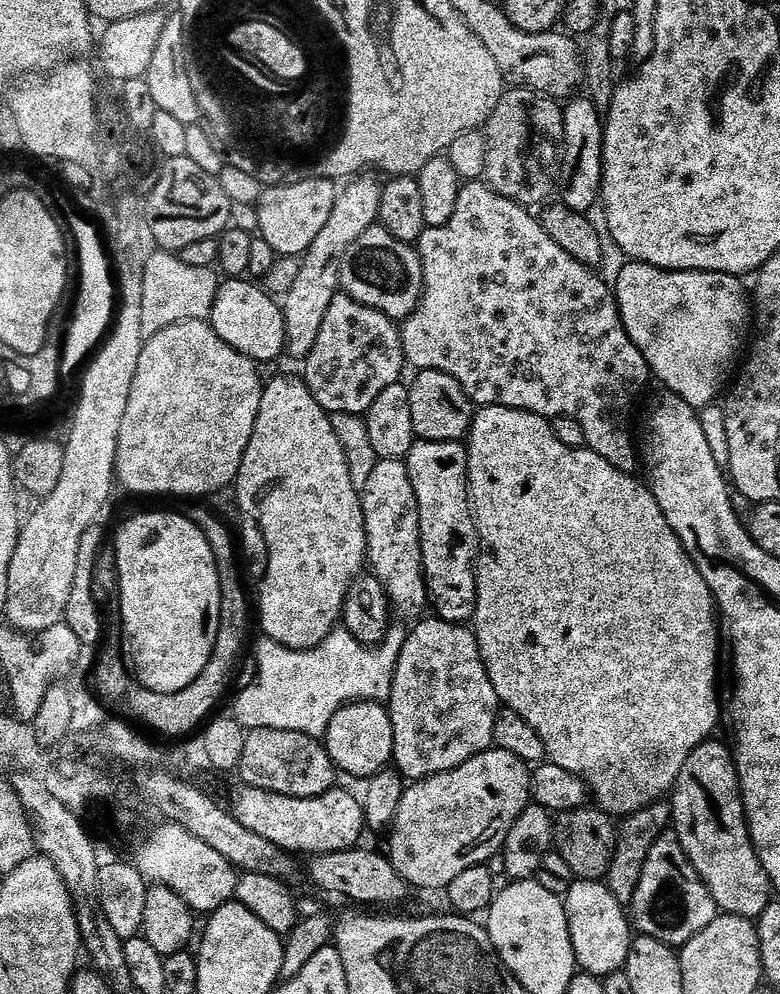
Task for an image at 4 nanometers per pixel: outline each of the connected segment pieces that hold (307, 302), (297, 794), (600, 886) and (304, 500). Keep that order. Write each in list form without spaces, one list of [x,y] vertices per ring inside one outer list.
[[[369,174],[357,175],[349,179],[343,185],[343,188],[339,191],[335,200],[332,214],[330,214],[326,225],[322,228],[321,232],[318,233],[314,242],[312,242],[311,246],[303,255],[300,262],[302,266],[290,290],[287,292],[285,300],[282,300],[282,311],[284,313],[286,330],[285,349],[287,355],[290,354],[294,358],[299,358],[299,360],[306,359],[309,352],[314,348],[314,344],[316,344],[316,340],[318,340],[318,334],[320,334],[320,328],[322,328],[322,322],[324,322],[324,316],[326,316],[326,312],[328,312],[328,306],[330,306],[330,303],[332,303],[332,300],[339,291],[341,260],[345,256],[346,250],[348,250],[368,228],[373,227],[379,219],[383,187],[381,181],[378,182],[374,177],[368,175]]]
[[[254,728],[244,737],[238,773],[250,788],[270,790],[290,798],[310,799],[337,787],[338,769],[317,737],[294,730]]]
[[[576,880],[569,886],[564,900],[576,963],[585,973],[599,978],[621,971],[627,965],[634,939],[634,928],[625,905],[624,908],[620,905],[619,898],[606,885],[599,880]]]
[[[276,376],[263,385],[263,390],[254,434],[234,481],[236,504],[244,523],[244,552],[252,559],[253,578],[260,583],[263,635],[287,648],[306,650],[321,644],[341,623],[350,586],[365,571],[368,539],[364,501],[330,415],[315,400],[304,380]]]

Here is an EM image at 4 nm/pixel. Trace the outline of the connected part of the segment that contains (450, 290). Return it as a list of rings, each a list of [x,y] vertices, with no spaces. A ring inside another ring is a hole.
[[[484,182],[465,183],[461,187],[458,206],[454,206],[450,222],[437,228],[425,227],[418,241],[420,261],[424,267],[424,295],[421,296],[416,311],[403,321],[402,335],[404,356],[413,369],[446,372],[449,376],[455,376],[469,398],[477,405],[501,404],[503,408],[523,408],[526,412],[532,412],[536,408],[536,400],[540,400],[540,396],[536,396],[536,384],[540,384],[540,392],[576,392],[576,356],[624,356],[628,364],[648,362],[624,328],[613,289],[609,285],[607,288],[595,276],[597,273],[591,267],[576,261],[562,250],[561,246],[550,238],[541,221],[535,215],[532,217],[523,206],[523,203],[498,195]]]

